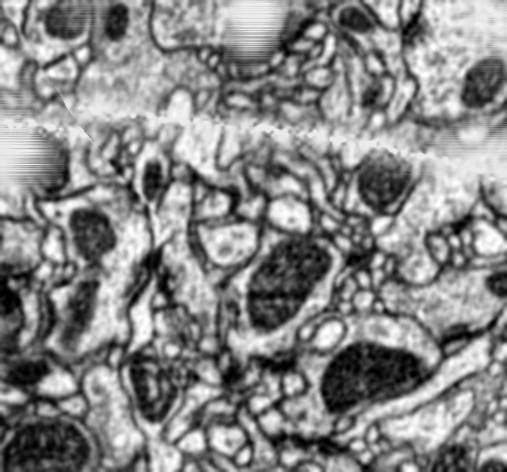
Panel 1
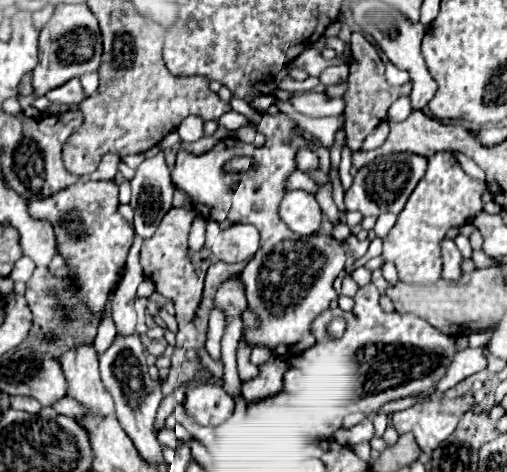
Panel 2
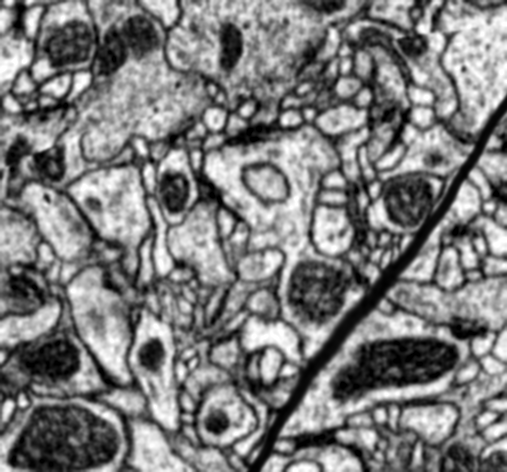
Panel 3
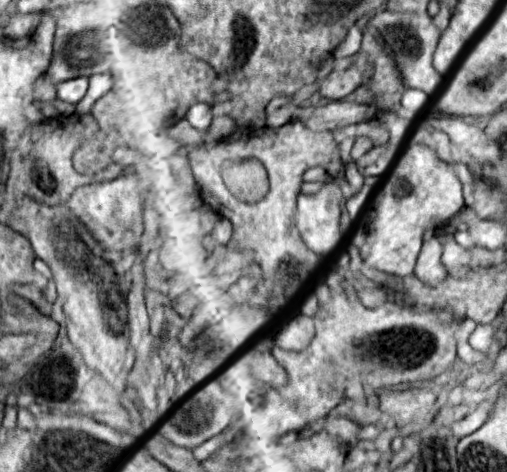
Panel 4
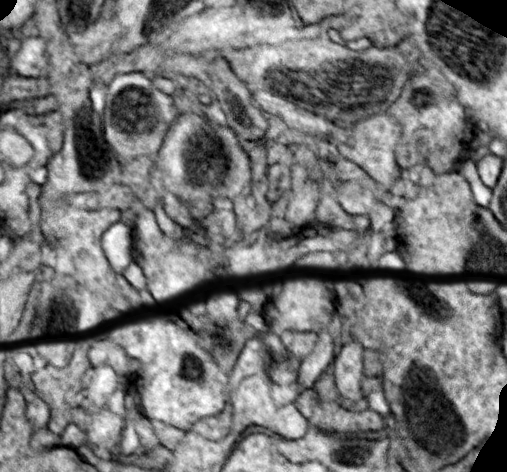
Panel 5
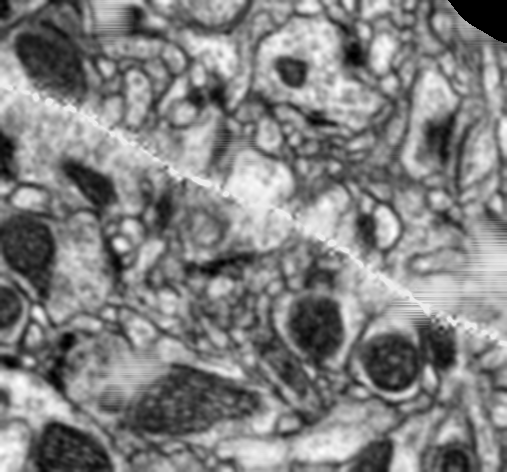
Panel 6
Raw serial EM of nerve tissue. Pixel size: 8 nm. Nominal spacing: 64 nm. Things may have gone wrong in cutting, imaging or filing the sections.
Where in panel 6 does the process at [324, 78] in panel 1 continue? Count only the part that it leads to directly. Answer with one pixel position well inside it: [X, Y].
[136, 87]

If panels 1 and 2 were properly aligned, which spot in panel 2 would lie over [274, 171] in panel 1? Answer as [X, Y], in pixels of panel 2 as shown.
[279, 169]

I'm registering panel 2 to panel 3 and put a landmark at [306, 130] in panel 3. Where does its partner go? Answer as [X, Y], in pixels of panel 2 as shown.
[287, 114]

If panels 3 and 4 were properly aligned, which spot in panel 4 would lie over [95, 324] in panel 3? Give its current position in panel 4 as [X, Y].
[91, 342]

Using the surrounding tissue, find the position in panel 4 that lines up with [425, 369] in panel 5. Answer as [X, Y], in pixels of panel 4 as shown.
[301, 16]

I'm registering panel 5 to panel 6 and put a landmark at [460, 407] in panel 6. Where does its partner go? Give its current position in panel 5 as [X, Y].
[70, 62]

